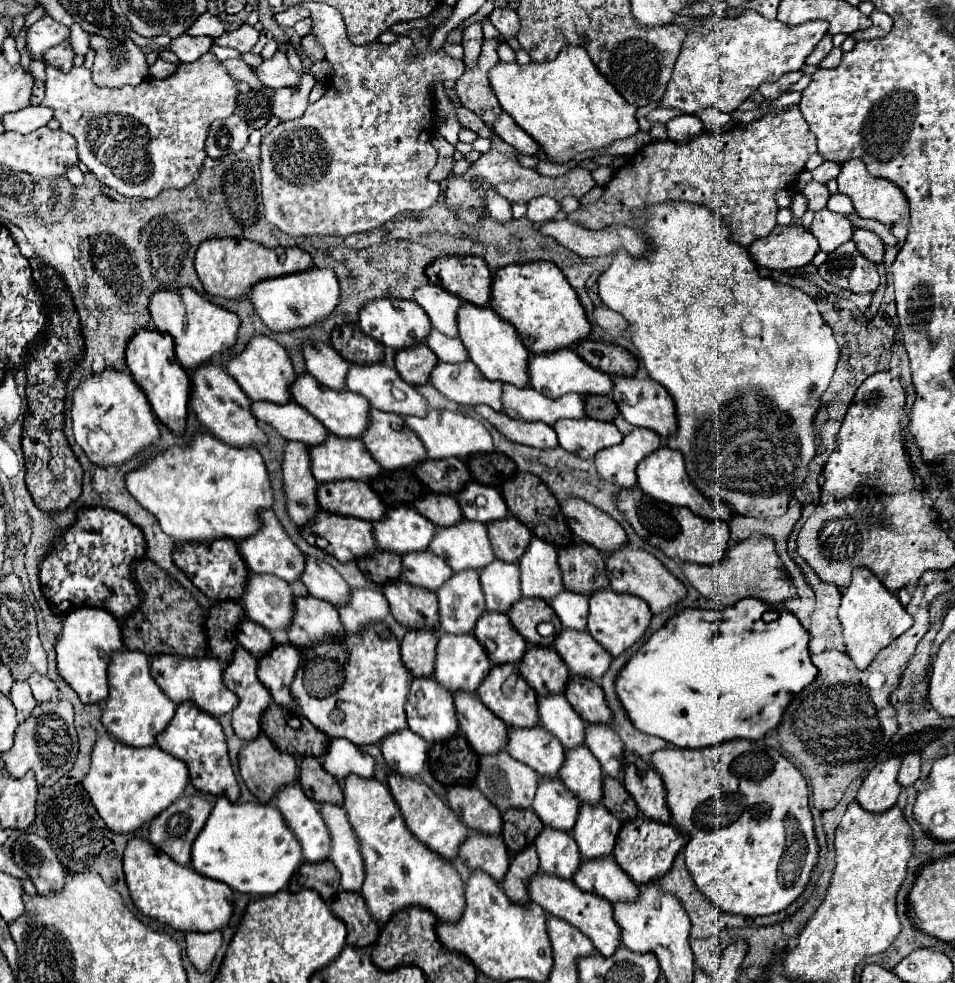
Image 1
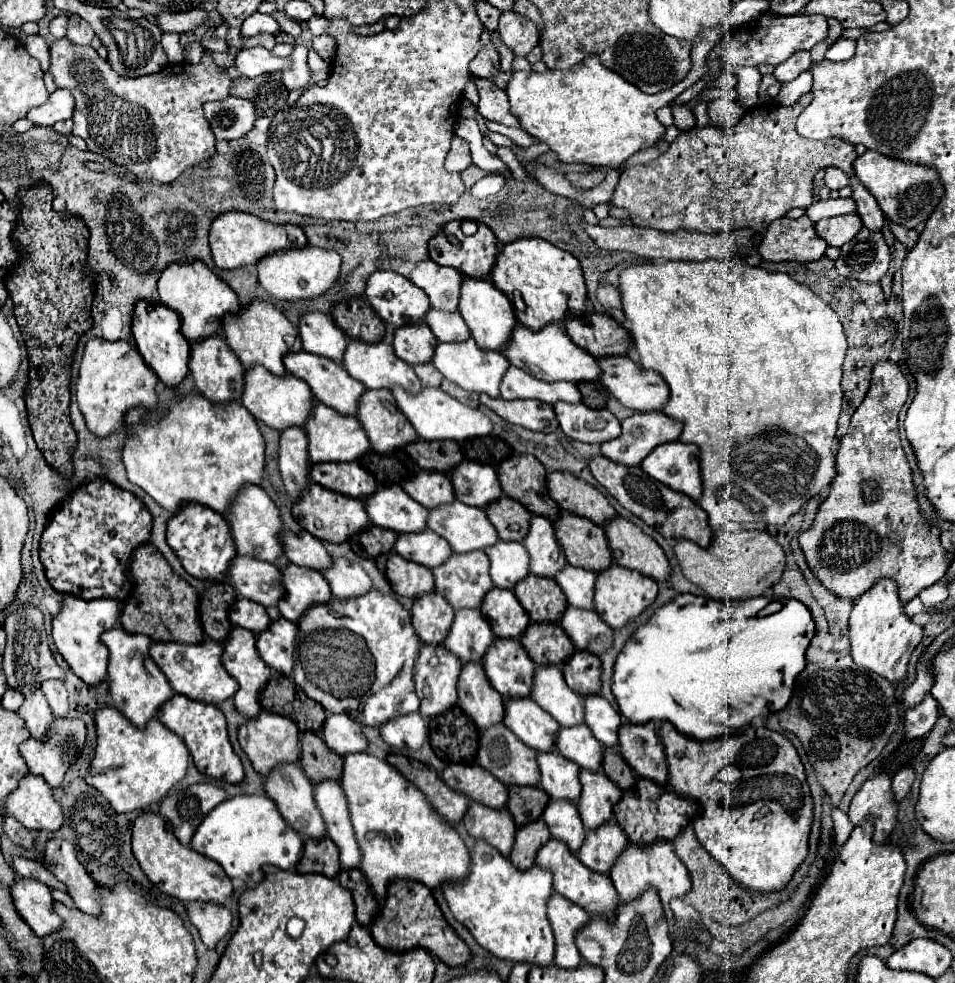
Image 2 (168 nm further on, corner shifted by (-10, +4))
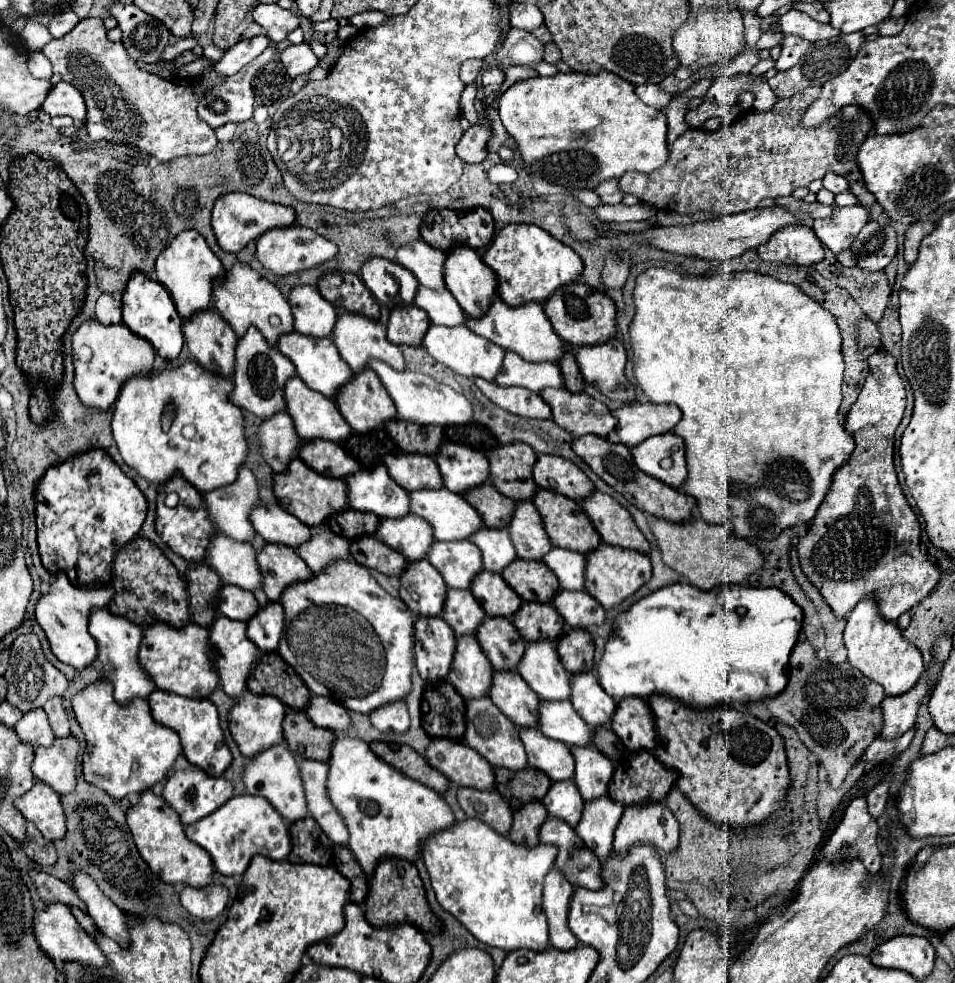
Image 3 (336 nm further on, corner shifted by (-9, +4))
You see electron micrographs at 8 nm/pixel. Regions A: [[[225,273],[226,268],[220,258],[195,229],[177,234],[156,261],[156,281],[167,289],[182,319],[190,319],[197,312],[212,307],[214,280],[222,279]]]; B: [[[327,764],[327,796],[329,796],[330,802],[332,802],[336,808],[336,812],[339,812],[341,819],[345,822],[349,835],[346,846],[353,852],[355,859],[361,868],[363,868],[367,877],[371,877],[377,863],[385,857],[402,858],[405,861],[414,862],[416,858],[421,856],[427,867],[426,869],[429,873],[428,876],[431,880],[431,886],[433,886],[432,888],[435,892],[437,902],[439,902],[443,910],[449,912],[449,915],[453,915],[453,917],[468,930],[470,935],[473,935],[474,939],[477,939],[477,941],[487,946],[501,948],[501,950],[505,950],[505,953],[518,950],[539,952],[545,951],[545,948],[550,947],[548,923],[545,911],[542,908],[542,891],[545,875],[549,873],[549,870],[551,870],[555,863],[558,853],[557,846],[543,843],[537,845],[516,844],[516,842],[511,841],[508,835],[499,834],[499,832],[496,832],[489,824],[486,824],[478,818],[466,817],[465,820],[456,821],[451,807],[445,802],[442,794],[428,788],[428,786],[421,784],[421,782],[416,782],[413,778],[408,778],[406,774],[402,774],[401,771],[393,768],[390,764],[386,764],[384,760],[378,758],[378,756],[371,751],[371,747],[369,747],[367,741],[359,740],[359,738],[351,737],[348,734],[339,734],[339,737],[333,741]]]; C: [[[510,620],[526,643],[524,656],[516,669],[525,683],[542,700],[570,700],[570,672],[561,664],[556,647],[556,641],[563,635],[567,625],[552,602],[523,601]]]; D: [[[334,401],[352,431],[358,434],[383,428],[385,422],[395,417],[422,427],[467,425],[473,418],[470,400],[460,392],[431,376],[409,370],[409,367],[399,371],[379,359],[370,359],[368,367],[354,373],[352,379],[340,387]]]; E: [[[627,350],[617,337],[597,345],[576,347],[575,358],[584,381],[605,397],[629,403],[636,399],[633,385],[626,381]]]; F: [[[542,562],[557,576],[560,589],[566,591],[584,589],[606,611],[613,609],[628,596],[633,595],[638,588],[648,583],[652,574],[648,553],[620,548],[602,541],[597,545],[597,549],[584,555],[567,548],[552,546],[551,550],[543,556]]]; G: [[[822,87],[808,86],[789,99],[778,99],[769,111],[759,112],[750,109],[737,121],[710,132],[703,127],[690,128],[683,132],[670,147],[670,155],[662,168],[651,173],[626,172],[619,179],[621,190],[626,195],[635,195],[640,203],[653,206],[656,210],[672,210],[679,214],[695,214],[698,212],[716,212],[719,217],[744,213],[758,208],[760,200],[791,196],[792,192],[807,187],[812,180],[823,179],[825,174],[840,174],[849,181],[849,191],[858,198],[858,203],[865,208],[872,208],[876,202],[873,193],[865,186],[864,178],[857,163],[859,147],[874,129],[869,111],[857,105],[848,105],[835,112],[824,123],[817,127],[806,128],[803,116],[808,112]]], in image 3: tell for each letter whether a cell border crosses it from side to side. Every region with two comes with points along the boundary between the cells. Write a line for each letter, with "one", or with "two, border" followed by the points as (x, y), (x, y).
A: one
B: two, border (455, 820), (451, 825), (431, 833), (419, 845), (420, 855)
C: two, border (555, 641), (544, 638), (526, 643)
D: two, border (368, 367), (373, 370), (385, 388), (397, 416)
E: one
F: two, border (584, 555), (584, 572), (584, 588)
G: one

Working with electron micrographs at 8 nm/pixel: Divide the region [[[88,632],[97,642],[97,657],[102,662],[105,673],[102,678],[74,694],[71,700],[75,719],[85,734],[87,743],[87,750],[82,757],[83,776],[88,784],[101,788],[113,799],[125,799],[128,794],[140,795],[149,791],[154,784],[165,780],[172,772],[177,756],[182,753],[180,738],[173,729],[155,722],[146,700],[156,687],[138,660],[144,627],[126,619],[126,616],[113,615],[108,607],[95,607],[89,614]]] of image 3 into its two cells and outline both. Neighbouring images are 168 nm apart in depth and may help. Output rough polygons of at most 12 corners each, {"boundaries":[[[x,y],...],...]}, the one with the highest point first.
{"boundaries":[[[89,614],[102,677],[118,704],[146,699],[155,684],[138,660],[144,627]],[[102,677],[71,704],[88,784],[140,795],[182,753],[146,699]]]}

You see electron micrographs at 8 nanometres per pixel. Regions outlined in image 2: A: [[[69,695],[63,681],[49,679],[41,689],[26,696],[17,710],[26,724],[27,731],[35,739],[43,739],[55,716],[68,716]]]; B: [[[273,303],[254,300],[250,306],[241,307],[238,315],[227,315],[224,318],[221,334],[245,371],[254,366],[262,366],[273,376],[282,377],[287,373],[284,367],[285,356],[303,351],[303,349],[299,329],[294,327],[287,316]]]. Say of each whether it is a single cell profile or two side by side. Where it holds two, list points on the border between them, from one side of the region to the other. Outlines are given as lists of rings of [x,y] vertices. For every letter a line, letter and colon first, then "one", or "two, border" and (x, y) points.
A: two, border (41, 688), (41, 692), (54, 716)
B: one

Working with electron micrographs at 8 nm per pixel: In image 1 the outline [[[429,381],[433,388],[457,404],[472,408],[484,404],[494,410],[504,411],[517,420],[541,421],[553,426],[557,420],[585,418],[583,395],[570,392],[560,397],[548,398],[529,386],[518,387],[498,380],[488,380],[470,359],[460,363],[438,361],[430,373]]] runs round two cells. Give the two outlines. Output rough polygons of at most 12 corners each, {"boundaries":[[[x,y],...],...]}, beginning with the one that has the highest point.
{"boundaries":[[[470,359],[438,361],[429,381],[457,404],[503,411],[501,382]],[[501,383],[503,411],[517,420],[585,418],[583,395],[548,398]]]}

